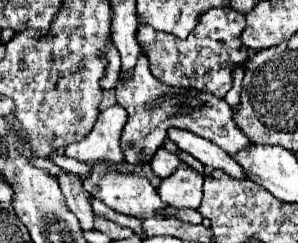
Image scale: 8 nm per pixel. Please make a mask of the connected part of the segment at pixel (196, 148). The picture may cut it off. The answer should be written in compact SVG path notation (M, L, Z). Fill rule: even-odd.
M171 128L167 132L167 138L171 138L181 150L185 150L187 154L191 154L193 158L197 158L201 164L211 166L211 168L219 168L225 174L229 174L231 178L247 178L247 172L243 170L243 166L239 162L235 162L225 150L221 150L215 142L197 136L189 130L179 130L179 128Z

